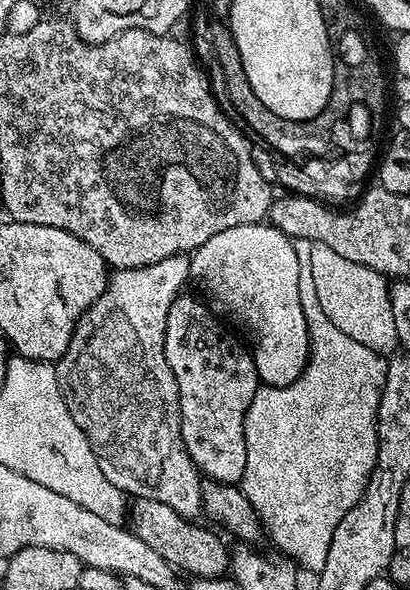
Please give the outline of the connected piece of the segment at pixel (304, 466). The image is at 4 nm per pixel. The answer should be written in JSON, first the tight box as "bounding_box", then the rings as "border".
{"bounding_box":[238,239,388,573],"border":[[[309,239],[294,242],[294,253],[298,253],[300,276],[298,297],[306,313],[308,336],[312,338],[312,353],[304,371],[285,387],[260,386],[254,393],[254,401],[246,413],[246,469],[238,486],[246,493],[250,505],[260,514],[260,522],[266,528],[267,538],[280,551],[285,551],[293,564],[319,573],[326,565],[326,553],[330,553],[330,540],[334,529],[354,505],[364,496],[372,470],[378,457],[378,433],[376,414],[386,385],[388,359],[383,354],[368,349],[354,341],[326,317],[319,304],[310,269],[311,247]]]}

